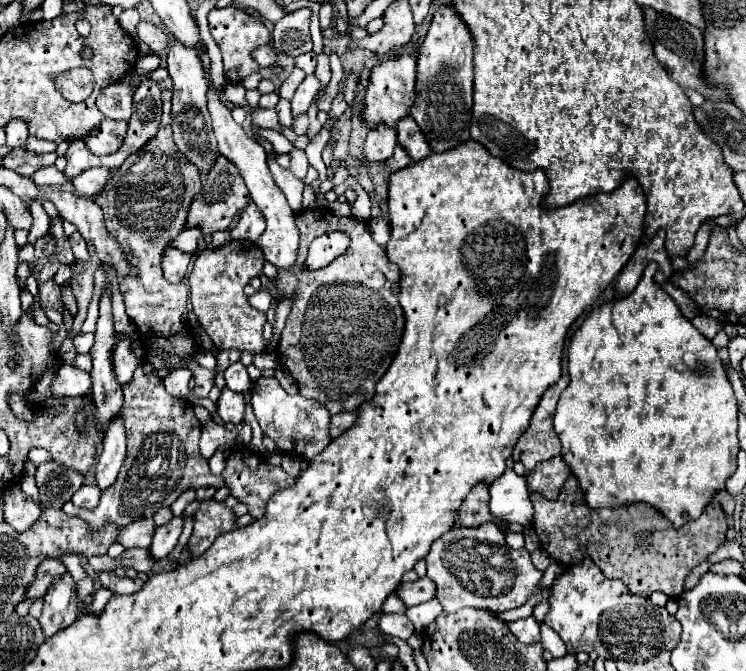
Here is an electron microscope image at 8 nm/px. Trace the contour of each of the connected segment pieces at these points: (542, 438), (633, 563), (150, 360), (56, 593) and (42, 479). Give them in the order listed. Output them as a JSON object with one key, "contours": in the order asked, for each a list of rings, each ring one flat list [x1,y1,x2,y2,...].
{"contours":[[[564,372,562,378,544,392,544,396,532,416,530,428,524,432,524,436,518,440,518,444,514,448,512,458,516,462,522,462,526,472,532,472,538,462,550,460,560,454,562,446,560,446,558,434,554,432,552,418,554,418,558,398,560,398,562,390,568,386,568,382,570,382,570,378]],[[574,476,566,480,558,500,534,500,532,526,540,538,540,548,544,548,552,560,574,566,588,556,604,576,620,578,632,594,650,596,658,590,672,600,684,592,684,578,690,570,724,542,728,530,726,514,716,500,706,506,698,520,690,520,680,530,648,504,590,510]],[[164,90,164,110,158,134,142,146,142,152,128,156,128,160,112,172,106,190,94,198,94,202,104,210,106,228,118,238,130,264,138,268,138,278,120,278,120,292,126,302,128,318,140,326,142,344,150,350,142,366,148,374,166,366,164,360,154,354,156,350,174,352,186,358,196,352,192,334,184,330,184,314,188,312,188,286,170,284,168,280,164,280,160,268,164,248,168,248,170,240,186,228,186,212,190,208,190,200,200,190,198,168,178,150,172,140,170,98,172,90]],[[70,572,62,574,54,580,44,596,44,610,40,616,40,624,46,636,54,636,56,632,68,628,78,618,78,596,76,582]],[[42,462,36,468,34,480,40,490,42,508,62,508,82,486,84,476,80,472,70,472,70,468,62,468,58,462]]]}

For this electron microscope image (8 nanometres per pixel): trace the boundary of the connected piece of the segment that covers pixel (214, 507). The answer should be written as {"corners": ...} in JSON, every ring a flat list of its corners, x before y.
{"corners":[[214,498,200,500,198,510,194,512,194,530,186,544,186,550,192,558,206,552,212,542,224,534,236,528,236,514,232,508,228,508,224,502,218,502]]}

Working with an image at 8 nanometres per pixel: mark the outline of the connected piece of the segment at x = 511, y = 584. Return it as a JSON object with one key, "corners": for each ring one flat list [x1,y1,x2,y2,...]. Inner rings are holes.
{"corners":[[486,522,476,528,454,528,454,530,442,534,432,544,430,554,426,556,426,564,428,564,428,576,436,582,436,598,440,600,440,604,444,606,446,612,458,612,466,606,484,608,490,612,506,612,506,610,522,606,528,598,532,598,534,594,540,592,538,584,542,578,542,572,534,568,528,550,526,548,520,548,520,550,508,548,506,540,504,540,504,532,494,522],[494,550,498,550,506,558,506,562,508,562,506,572,502,572,502,568,494,566]]}

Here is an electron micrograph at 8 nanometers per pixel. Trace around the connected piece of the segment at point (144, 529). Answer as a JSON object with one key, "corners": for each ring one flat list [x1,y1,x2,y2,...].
{"corners":[[146,518,146,520,138,520,130,526,126,526,120,536,118,542,124,548,148,548,154,536,154,520]]}

